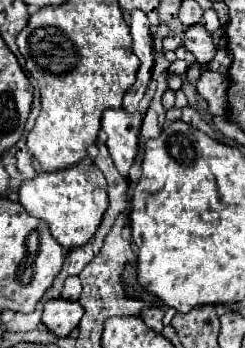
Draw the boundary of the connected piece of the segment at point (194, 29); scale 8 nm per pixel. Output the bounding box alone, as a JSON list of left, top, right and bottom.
[185,26,217,64]

